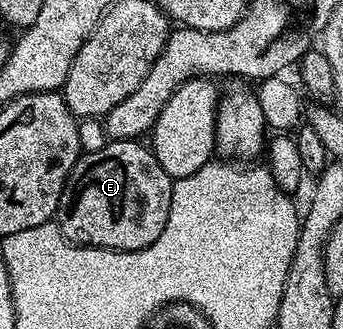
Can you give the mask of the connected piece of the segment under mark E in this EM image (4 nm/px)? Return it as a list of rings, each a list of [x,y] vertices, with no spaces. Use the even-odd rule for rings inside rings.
[[[132,139],[107,144],[99,151],[79,155],[62,190],[56,222],[67,243],[139,251],[160,237],[168,221],[172,178],[157,163],[149,146],[141,147],[141,142]]]

